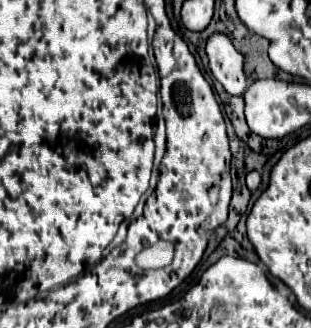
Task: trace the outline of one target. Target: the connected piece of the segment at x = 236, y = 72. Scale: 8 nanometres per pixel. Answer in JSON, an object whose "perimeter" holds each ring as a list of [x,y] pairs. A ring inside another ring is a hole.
{"perimeter":[[[213,33],[205,45],[209,69],[213,77],[231,95],[243,95],[247,89],[247,77],[243,73],[243,55],[233,47],[225,33]]]}

